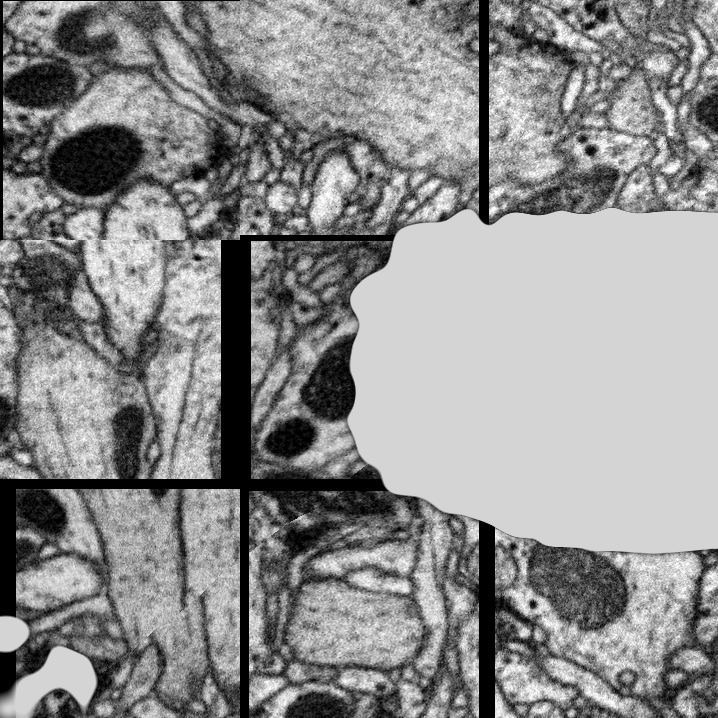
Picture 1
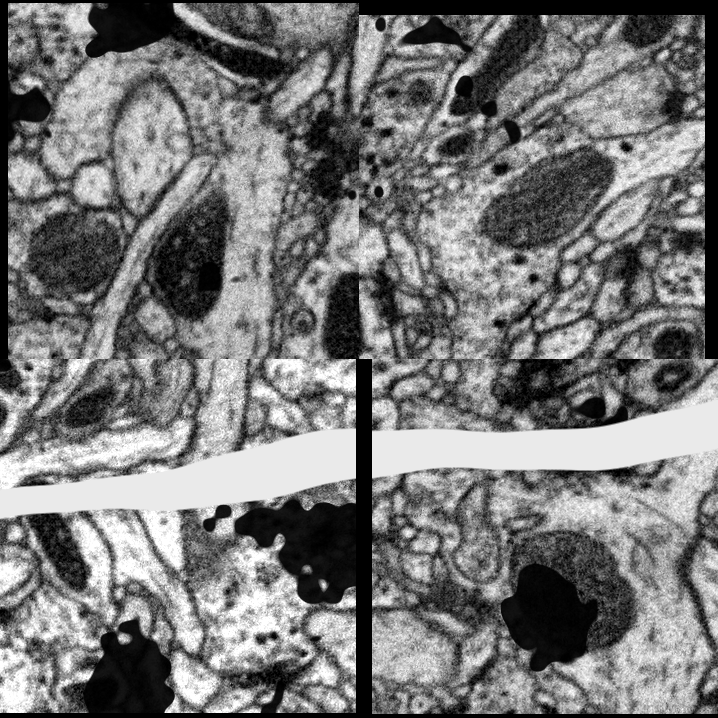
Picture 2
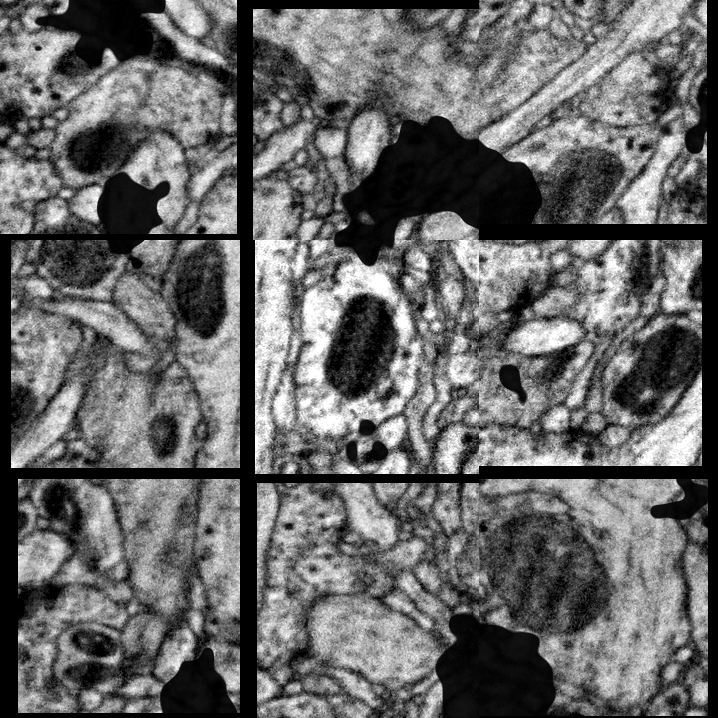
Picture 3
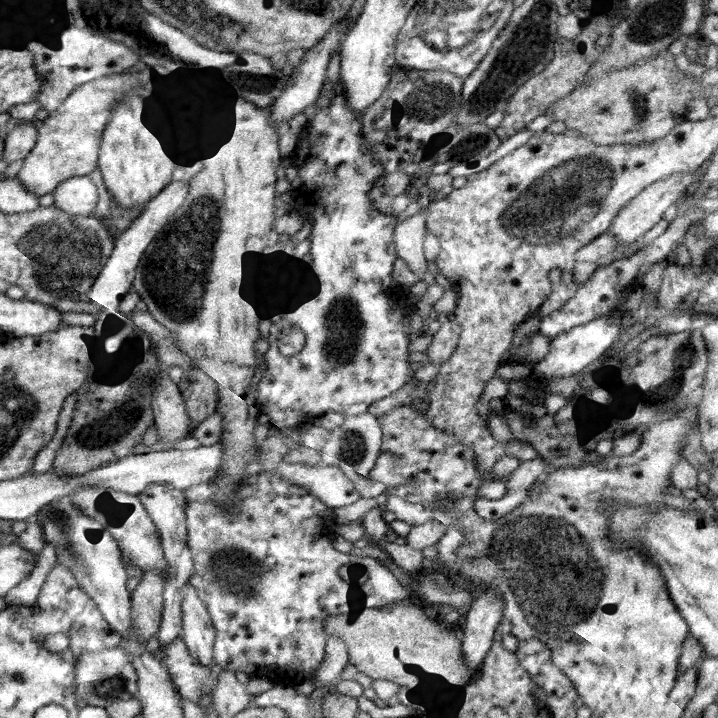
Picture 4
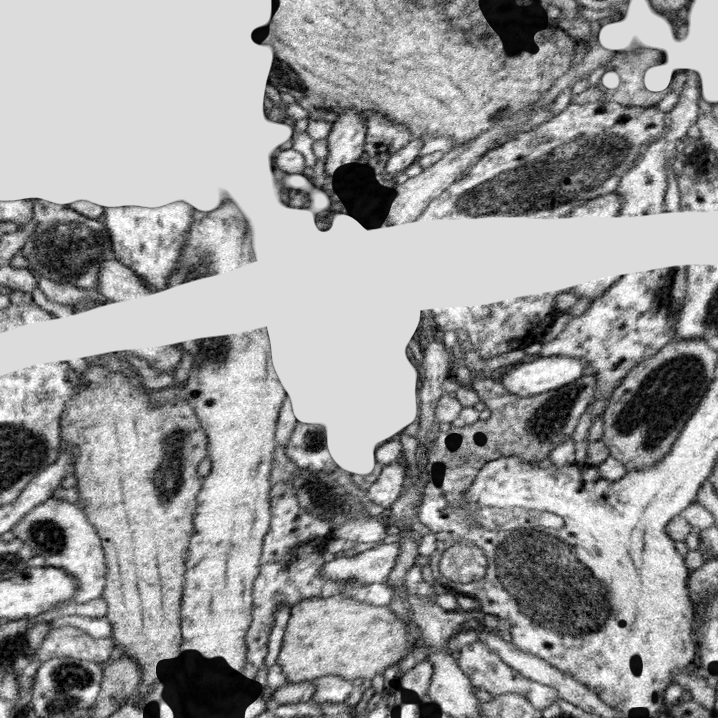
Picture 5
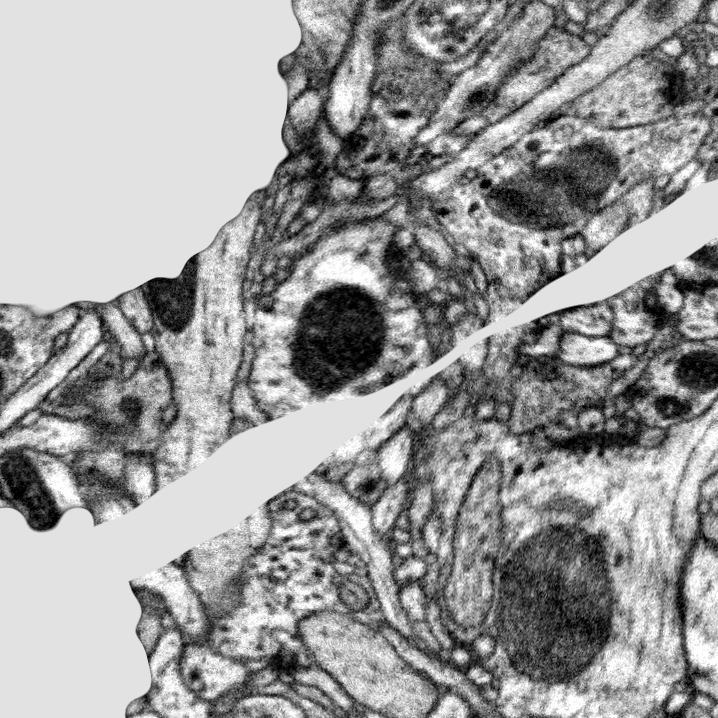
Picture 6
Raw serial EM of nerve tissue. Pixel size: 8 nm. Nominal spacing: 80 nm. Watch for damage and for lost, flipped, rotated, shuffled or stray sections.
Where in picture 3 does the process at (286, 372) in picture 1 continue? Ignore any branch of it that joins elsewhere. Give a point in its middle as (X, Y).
(285, 409)

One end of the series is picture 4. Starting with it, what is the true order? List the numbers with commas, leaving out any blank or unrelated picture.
4, 2, 6, 3, 5, 1

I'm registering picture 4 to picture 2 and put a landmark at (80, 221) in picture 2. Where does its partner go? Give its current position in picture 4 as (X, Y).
(66, 227)

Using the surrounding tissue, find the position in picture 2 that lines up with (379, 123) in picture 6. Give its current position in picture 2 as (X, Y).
(373, 129)

